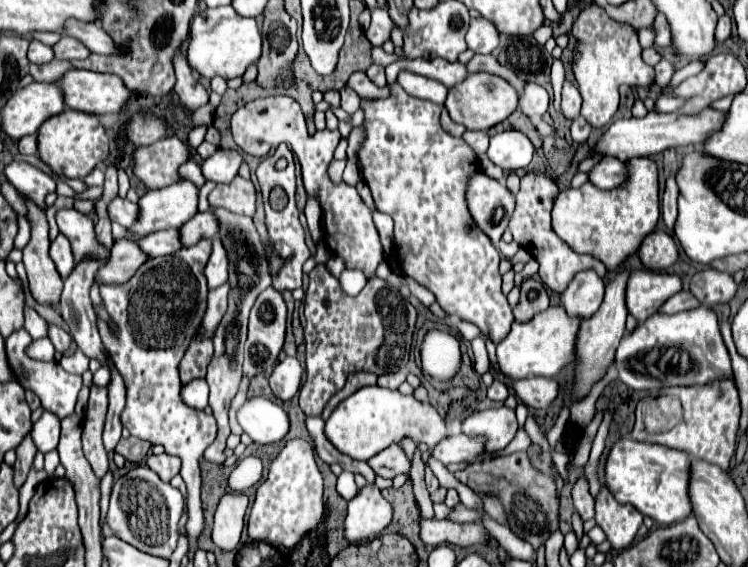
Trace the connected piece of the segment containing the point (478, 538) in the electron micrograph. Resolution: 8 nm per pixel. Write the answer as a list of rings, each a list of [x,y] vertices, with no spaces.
[[[420,519],[422,523],[422,541],[428,545],[438,543],[452,543],[460,547],[470,547],[476,543],[484,543],[486,529],[480,523],[454,523],[454,521],[428,521]]]

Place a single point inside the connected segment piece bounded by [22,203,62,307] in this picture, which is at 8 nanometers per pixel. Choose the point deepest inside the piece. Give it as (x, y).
(45, 285)

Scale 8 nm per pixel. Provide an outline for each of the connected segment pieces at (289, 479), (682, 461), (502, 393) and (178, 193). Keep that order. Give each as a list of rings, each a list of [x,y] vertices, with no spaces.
[[[302,439],[288,441],[270,463],[270,473],[264,483],[266,487],[258,487],[256,491],[247,523],[248,536],[256,542],[292,549],[308,531],[320,525],[325,511],[323,477],[318,471],[312,445]]]
[[[620,437],[610,447],[610,453],[606,457],[604,487],[614,495],[618,503],[630,503],[656,523],[670,525],[686,519],[692,509],[688,499],[688,469],[690,455],[684,451]]]
[[[492,383],[492,387],[488,387],[488,399],[492,401],[504,401],[508,397],[508,389],[504,383]]]
[[[180,181],[158,191],[146,191],[138,199],[138,223],[130,227],[132,241],[160,229],[182,227],[198,211],[198,187],[192,181]]]

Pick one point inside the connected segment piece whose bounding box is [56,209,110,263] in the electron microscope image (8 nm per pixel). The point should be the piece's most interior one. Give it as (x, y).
(78, 228)

